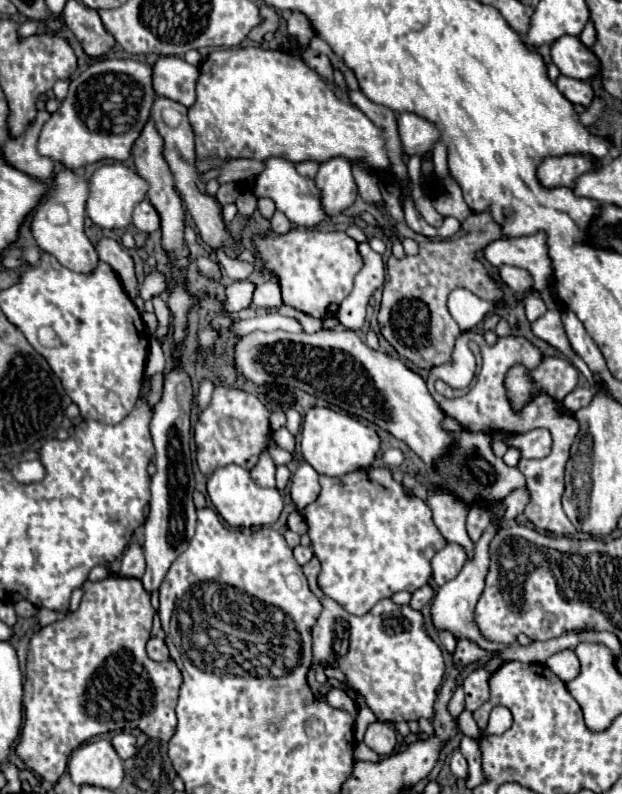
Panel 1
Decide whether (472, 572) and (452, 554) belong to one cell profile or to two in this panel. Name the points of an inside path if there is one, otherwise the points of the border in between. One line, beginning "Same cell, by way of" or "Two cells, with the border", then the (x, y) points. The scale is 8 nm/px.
Two cells, with the border (436, 588), (456, 578), (457, 573), (460, 573), (460, 570), (469, 559)

